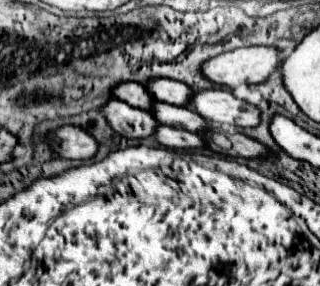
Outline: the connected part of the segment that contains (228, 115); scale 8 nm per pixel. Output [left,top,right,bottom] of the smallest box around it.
[188,88,258,128]

